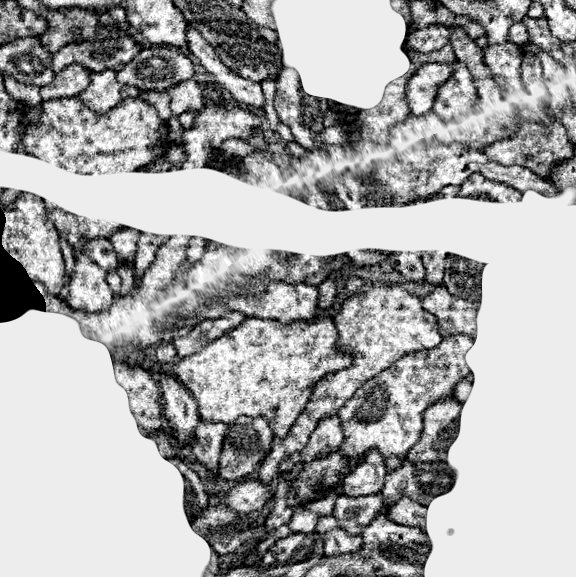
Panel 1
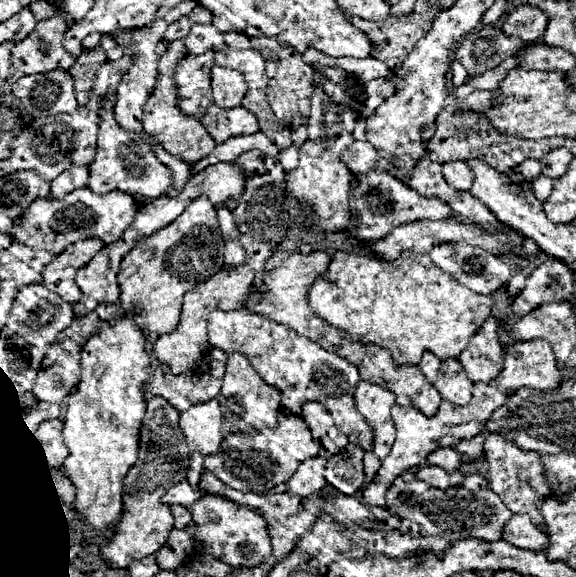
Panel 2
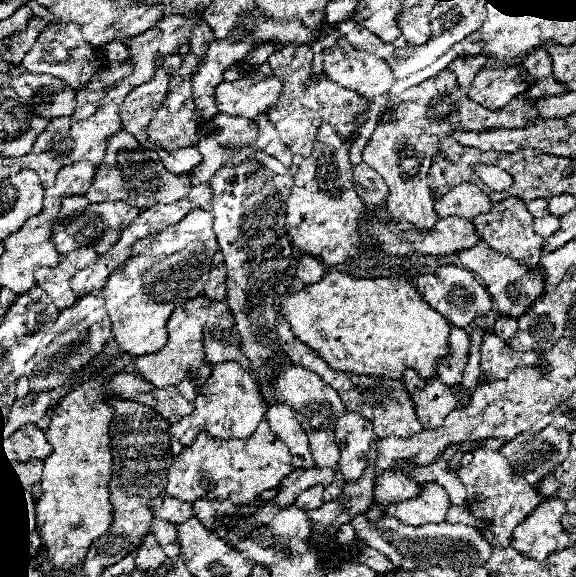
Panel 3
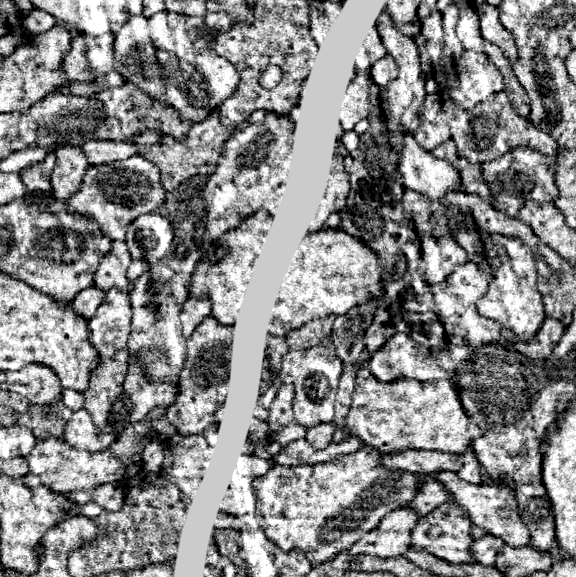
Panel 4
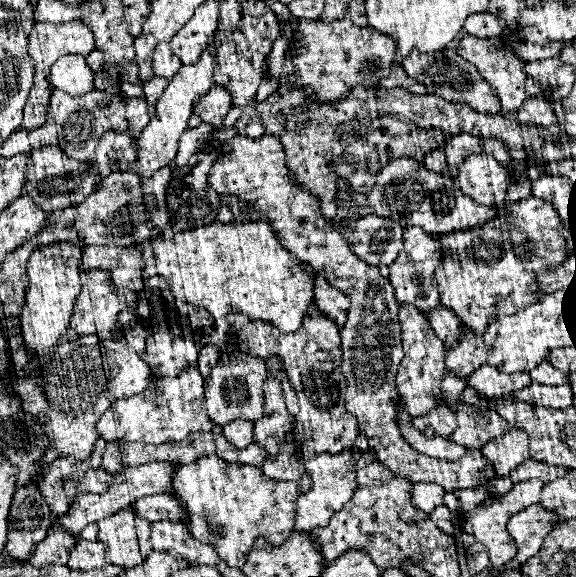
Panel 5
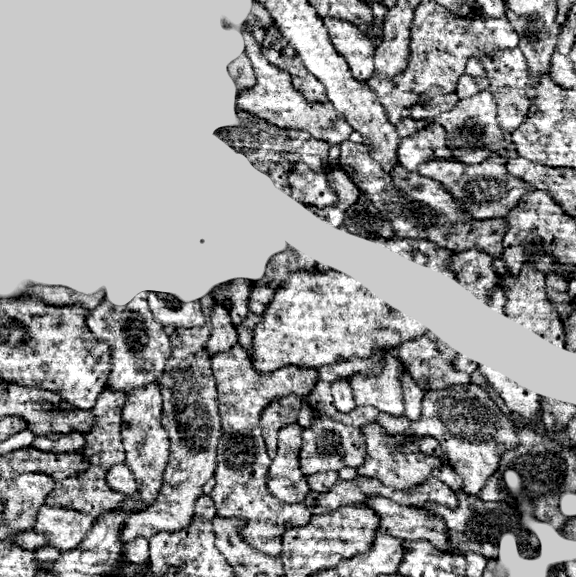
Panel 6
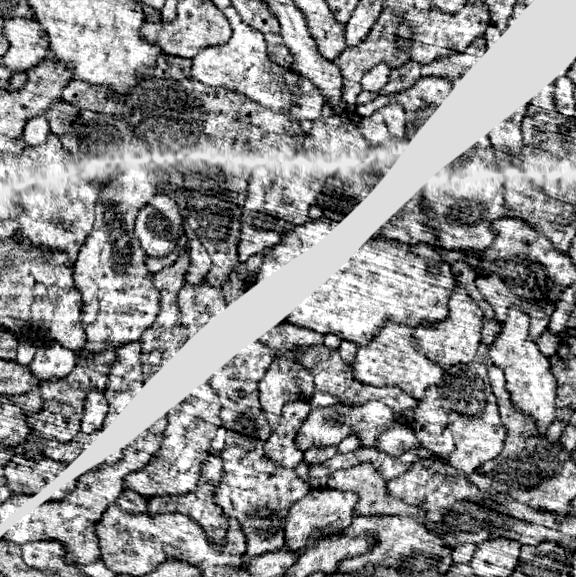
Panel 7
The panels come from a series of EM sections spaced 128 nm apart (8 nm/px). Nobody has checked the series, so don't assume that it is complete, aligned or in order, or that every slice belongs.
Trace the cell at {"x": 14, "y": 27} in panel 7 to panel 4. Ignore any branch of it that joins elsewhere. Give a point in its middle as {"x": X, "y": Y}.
{"x": 35, "y": 70}

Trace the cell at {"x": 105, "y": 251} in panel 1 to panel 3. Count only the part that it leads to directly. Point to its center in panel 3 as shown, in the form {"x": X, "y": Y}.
{"x": 559, "y": 206}

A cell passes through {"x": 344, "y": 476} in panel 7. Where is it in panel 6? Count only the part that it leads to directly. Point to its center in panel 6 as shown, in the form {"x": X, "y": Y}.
{"x": 411, "y": 524}

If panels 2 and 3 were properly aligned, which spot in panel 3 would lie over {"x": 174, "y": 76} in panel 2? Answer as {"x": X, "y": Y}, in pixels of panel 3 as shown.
{"x": 178, "y": 91}

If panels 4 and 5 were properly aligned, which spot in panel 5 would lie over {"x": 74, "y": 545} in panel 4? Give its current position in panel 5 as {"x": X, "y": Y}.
{"x": 450, "y": 552}

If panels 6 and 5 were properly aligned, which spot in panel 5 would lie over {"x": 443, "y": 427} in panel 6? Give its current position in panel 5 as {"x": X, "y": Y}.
{"x": 113, "y": 381}

